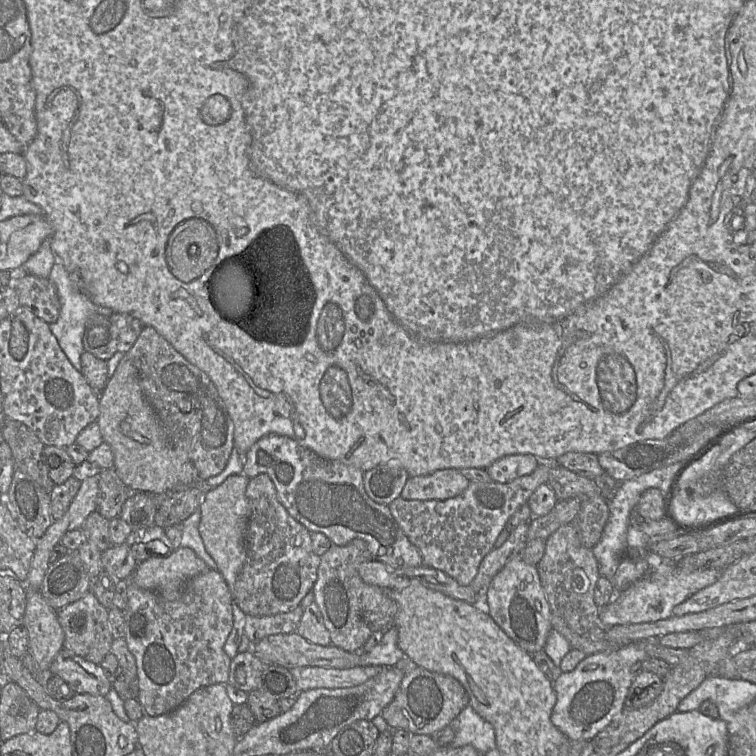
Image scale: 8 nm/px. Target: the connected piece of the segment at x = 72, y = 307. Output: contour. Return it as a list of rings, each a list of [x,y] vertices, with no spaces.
[[[56,260],[48,279],[55,286],[60,301],[59,318],[56,322],[49,324],[50,330],[72,366],[81,372],[81,355],[85,351],[83,347],[85,327],[89,318],[94,314],[99,314],[101,308],[94,304],[84,292],[80,291],[80,287],[71,279],[60,261]]]

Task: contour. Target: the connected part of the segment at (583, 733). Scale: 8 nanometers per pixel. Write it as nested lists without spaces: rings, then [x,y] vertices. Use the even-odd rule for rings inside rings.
[[[637,643],[615,647],[586,656],[574,670],[562,672],[553,683],[557,699],[551,713],[552,724],[569,741],[590,741],[610,724],[625,707],[625,699],[635,677],[649,655]]]

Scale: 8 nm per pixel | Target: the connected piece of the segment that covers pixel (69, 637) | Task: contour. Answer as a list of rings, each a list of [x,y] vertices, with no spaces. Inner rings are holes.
[[[91,591],[79,600],[58,610],[57,616],[64,632],[64,649],[98,665],[108,653],[111,653],[114,639],[108,621],[108,609],[99,603]]]

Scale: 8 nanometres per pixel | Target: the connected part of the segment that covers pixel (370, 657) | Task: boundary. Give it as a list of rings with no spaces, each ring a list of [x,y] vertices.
[[[393,626],[383,633],[381,642],[369,652],[359,651],[360,666],[395,667],[397,662],[407,657],[398,647],[398,632]]]

